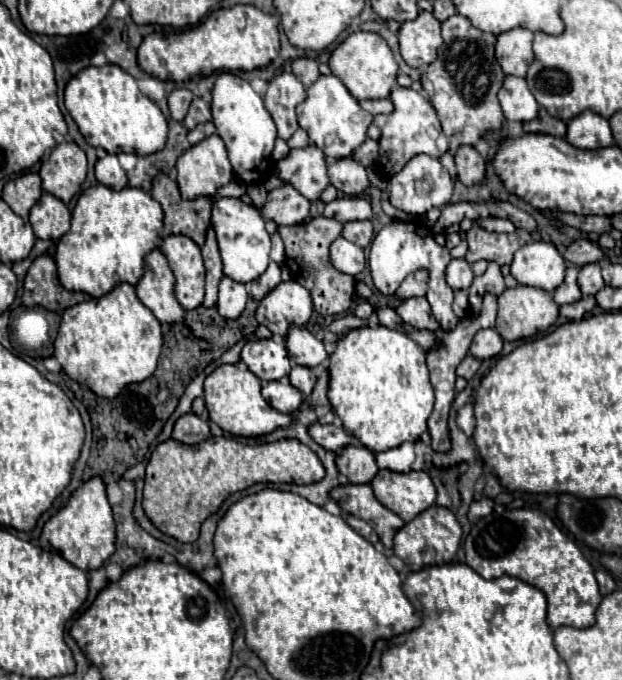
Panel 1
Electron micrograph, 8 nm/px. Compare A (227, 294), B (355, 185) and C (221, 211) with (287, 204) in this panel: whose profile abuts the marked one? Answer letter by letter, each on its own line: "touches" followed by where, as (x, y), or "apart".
A: apart
B: apart
C: touches (260, 215)

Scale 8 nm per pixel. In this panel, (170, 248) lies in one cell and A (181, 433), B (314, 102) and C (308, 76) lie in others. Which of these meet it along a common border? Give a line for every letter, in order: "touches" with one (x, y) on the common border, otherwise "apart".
A: apart
B: apart
C: apart

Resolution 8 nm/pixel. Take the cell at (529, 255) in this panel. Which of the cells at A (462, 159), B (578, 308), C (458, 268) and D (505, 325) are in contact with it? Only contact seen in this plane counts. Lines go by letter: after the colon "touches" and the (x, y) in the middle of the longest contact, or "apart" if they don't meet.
A: apart
B: apart
C: apart
D: touches (535, 287)

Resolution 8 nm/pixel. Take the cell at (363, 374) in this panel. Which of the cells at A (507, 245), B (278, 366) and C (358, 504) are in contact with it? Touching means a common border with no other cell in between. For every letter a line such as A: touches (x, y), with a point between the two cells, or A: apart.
A: apart
B: apart
C: apart

